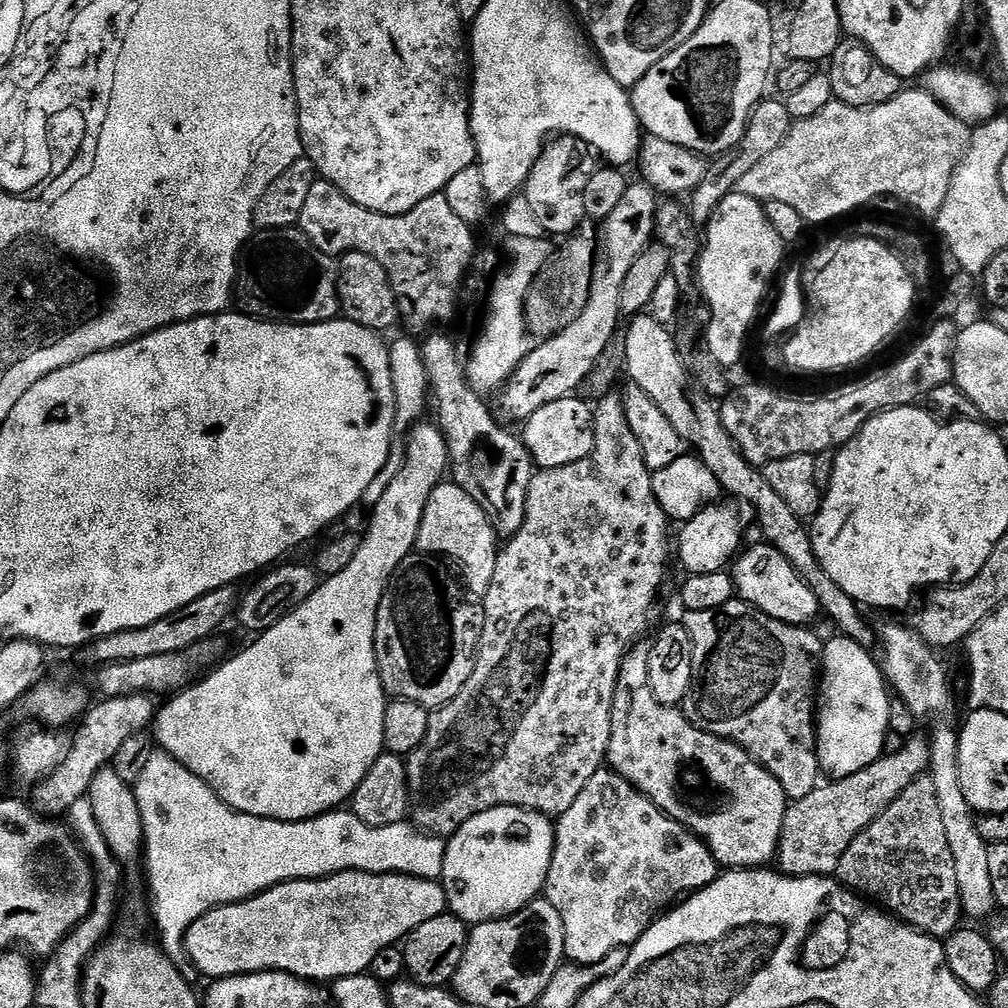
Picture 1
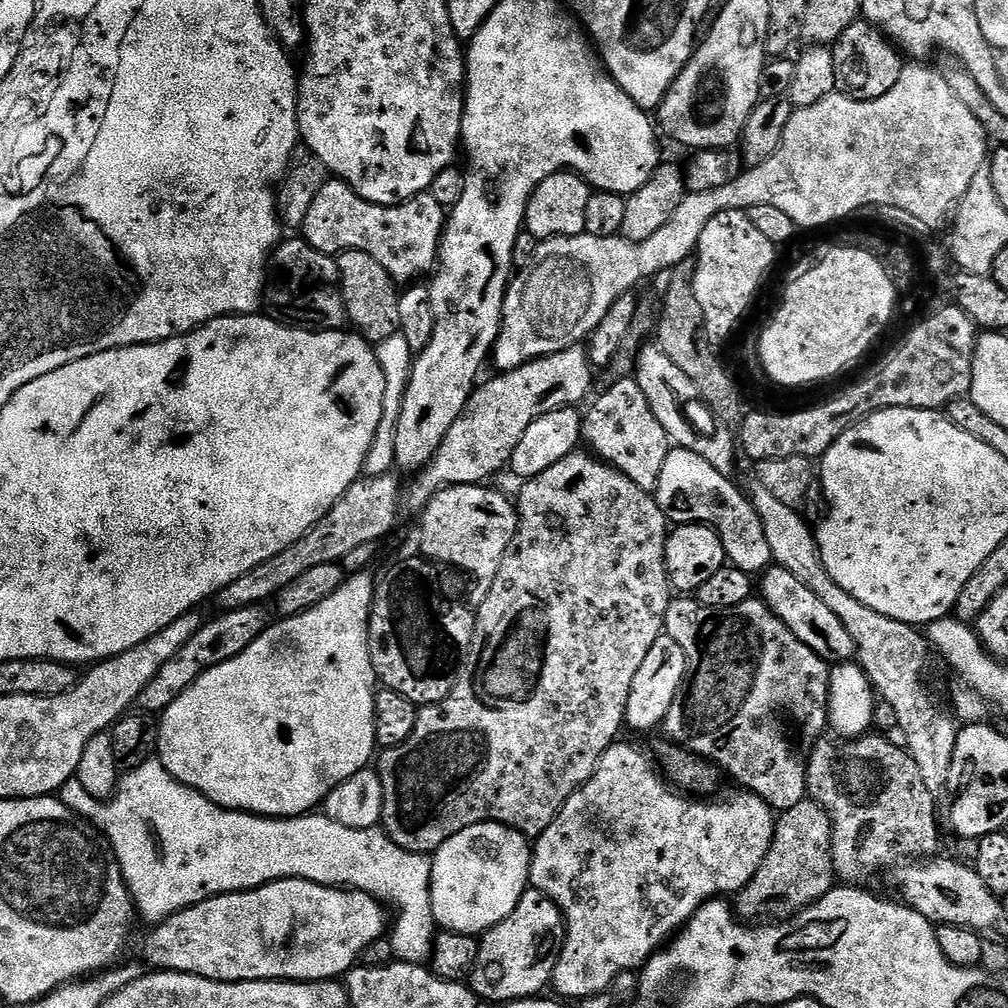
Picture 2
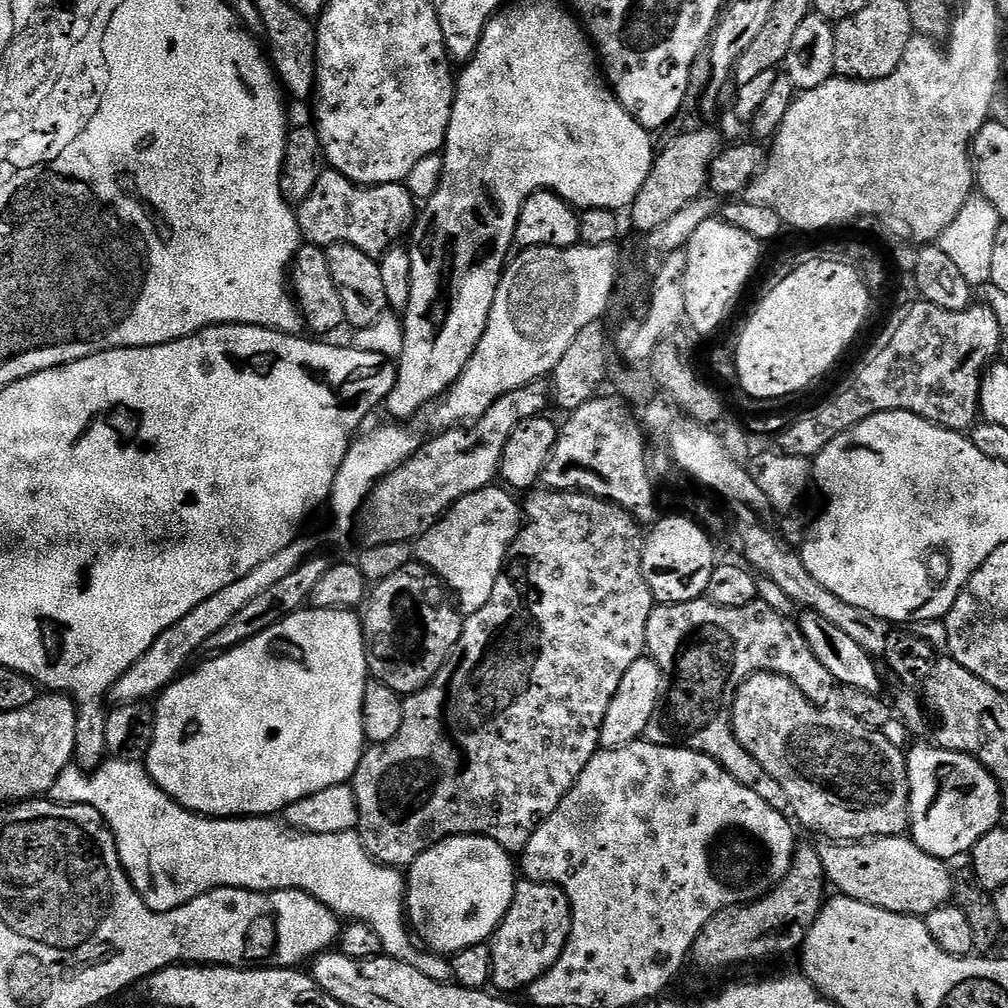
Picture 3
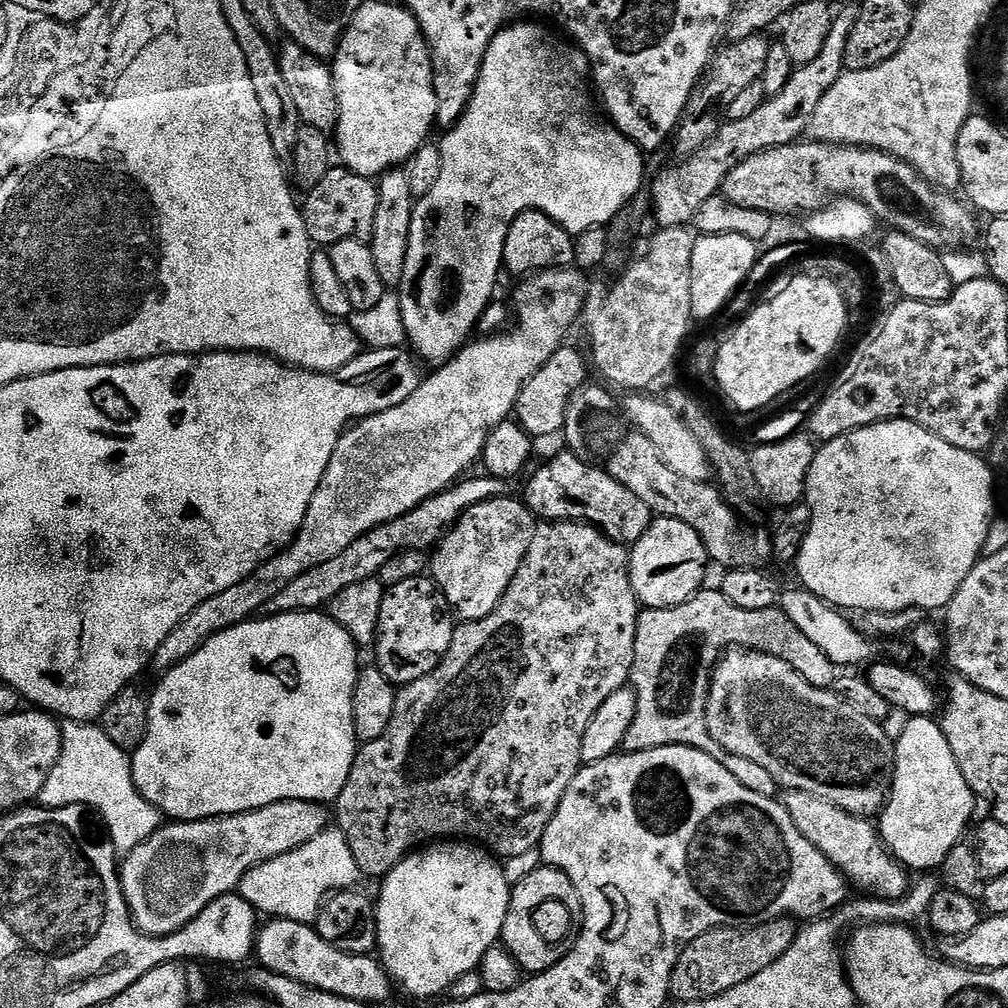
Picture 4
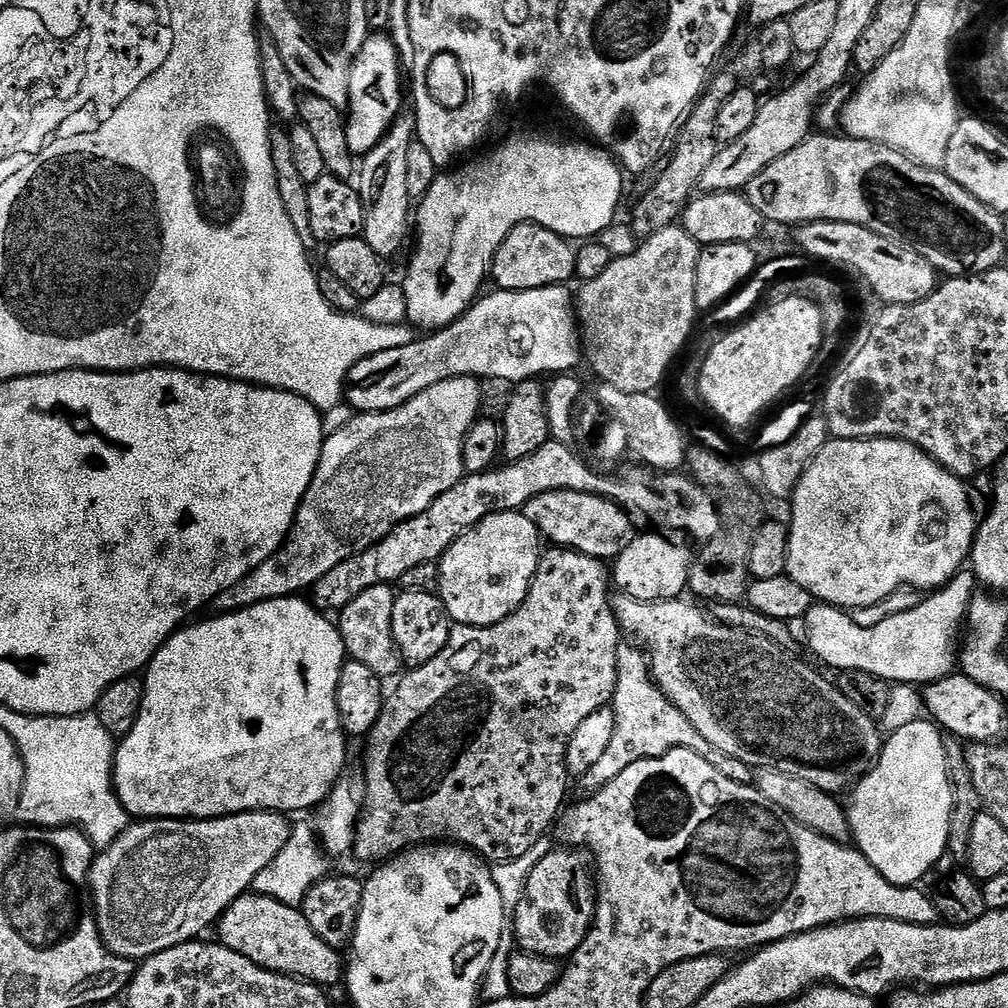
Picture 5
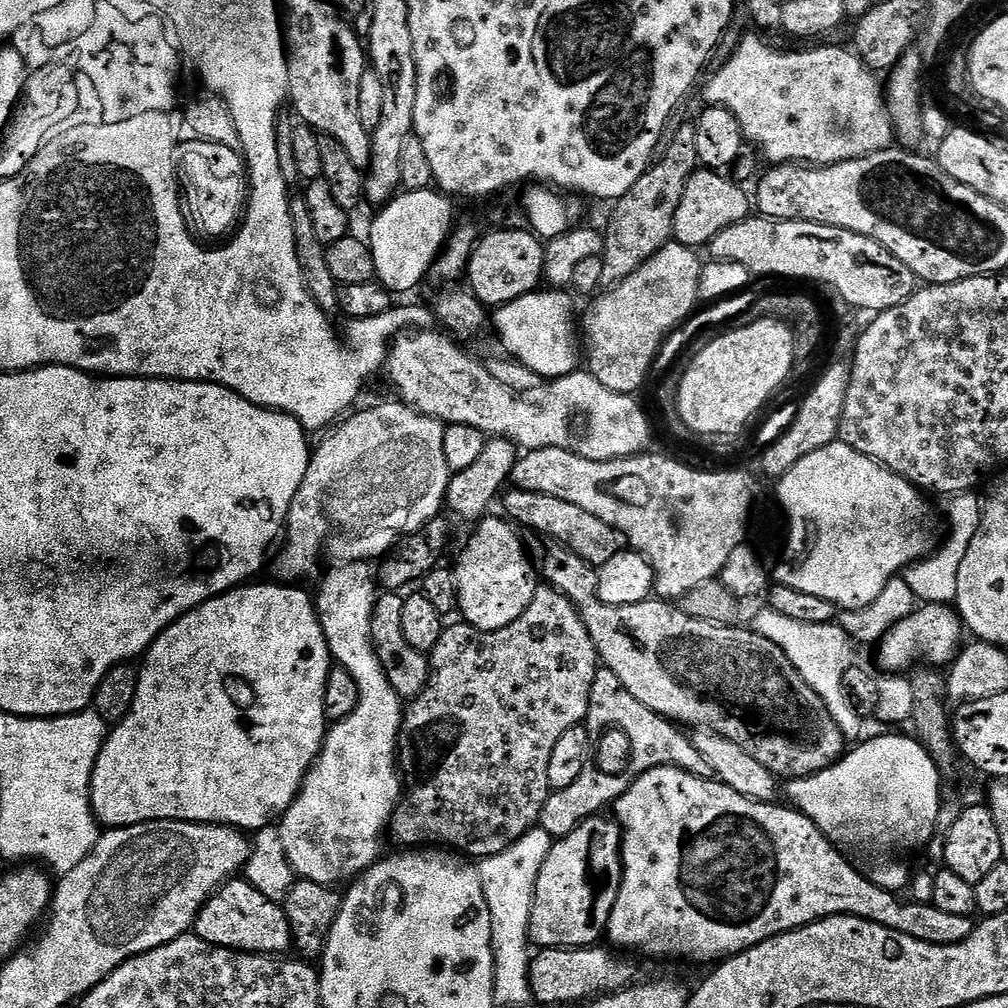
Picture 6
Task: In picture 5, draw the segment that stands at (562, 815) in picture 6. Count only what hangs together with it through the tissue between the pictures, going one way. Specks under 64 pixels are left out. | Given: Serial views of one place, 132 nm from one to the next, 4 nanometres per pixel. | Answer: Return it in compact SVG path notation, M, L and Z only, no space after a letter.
M624 646L620 649L616 663L616 689L610 707L615 715L614 732L610 734L610 742L607 743L599 761L592 769L586 770L584 776L579 777L578 784L585 788L585 793L597 792L599 788L618 778L618 774L622 774L622 770L626 770L626 766L634 762L658 758L675 748L692 750L694 754L710 762L710 766L714 766L714 770L718 770L718 774L725 778L739 784L753 783L754 772L746 762L738 762L738 758L730 758L730 754L717 752L714 746L710 746L710 742L706 742L706 738L702 738L694 730L694 726L690 726L682 712L665 698L663 692L656 687L649 661L639 647Z

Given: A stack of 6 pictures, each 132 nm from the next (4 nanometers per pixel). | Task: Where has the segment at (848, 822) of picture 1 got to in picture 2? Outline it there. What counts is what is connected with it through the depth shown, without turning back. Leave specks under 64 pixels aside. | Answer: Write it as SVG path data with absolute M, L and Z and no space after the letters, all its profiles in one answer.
M806 798L798 806L779 813L770 850L762 858L758 874L735 897L734 908L748 922L759 921L759 916L765 916L763 919L768 922L790 920L831 892L837 880L832 857L832 820L821 804Z

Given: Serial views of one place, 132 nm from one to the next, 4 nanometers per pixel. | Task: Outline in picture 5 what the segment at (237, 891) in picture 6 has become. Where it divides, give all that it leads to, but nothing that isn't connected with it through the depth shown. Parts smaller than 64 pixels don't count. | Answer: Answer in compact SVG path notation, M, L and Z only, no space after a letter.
M245 894L239 896L221 914L219 928L219 943L242 954L242 958L250 958L250 962L266 970L283 976L294 976L298 980L308 980L317 986L341 983L341 953L326 946L326 942L322 942L322 938L310 930L310 922L306 922L299 907L278 902L273 896Z

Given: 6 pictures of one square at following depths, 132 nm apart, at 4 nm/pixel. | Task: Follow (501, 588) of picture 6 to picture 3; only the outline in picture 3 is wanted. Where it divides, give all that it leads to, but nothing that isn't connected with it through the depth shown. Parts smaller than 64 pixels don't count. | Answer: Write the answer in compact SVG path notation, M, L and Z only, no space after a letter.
M504 486L466 494L466 498L459 500L437 524L430 526L430 530L415 541L415 559L429 572L439 576L454 596L456 591L459 611L465 617L473 616L486 606L486 602L490 602L490 594L494 594L498 578L504 575L512 543L520 536L522 504L511 495L516 497Z

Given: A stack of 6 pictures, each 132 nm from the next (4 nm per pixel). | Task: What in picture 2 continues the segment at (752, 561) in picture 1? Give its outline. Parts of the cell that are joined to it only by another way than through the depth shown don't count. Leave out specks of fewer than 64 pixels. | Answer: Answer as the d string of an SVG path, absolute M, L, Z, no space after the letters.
M779 566L769 567L763 573L762 579L764 581L761 584L759 581L758 592L768 609L797 638L806 642L810 650L814 650L822 659L829 662L848 662L855 657L854 638L850 638L846 626L838 622L838 614L834 614L834 610L830 610L830 606L826 606L826 602L822 602L822 598L818 598L818 594L814 594L810 586L806 586L806 582L798 582L798 578L790 574L790 570Z

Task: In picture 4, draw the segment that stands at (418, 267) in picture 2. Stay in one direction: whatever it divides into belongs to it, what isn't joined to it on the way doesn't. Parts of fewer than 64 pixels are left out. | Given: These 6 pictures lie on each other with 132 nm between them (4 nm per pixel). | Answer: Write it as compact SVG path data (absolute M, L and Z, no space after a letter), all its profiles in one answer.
M333 166L328 169L326 178L318 182L318 186L307 189L305 200L302 200L304 225L313 245L331 246L343 240L364 240L371 237L374 230L374 213L378 210L378 190L375 179L354 174L343 166Z

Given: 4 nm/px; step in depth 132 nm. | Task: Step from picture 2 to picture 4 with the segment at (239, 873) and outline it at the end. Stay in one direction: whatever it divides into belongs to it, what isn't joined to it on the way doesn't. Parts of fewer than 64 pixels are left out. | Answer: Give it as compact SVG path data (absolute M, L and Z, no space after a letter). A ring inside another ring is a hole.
M68 722L62 728L62 750L54 770L50 770L48 784L42 786L39 803L46 808L64 808L73 802L86 802L87 807L102 817L106 831L117 853L134 850L150 834L162 826L162 813L136 789L132 777L132 762L125 749L114 746L103 727L92 722ZM329 830L278 858L254 866L242 878L238 895L250 902L257 913L264 915L265 912L265 917L315 925L329 895L337 890L355 889L356 879L361 876L358 862L354 862L354 854L344 835L339 830Z

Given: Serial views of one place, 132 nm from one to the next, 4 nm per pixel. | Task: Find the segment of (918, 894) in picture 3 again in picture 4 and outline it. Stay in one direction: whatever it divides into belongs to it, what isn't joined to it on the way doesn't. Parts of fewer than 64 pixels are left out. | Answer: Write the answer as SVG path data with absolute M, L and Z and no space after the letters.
M787 789L783 793L784 808L794 818L794 826L802 830L802 838L810 842L832 865L838 869L849 885L861 888L861 893L871 894L882 900L901 900L910 889L909 869L905 868L880 839L880 829L869 817L855 816L834 802L826 802L802 790Z

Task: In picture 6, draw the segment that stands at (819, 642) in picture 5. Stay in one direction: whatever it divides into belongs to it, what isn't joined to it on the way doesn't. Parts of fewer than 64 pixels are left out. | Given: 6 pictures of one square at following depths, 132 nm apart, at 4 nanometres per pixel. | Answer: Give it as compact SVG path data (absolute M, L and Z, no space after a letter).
M940 603L921 605L902 621L896 623L879 640L878 662L882 668L881 671L888 674L902 674L915 667L914 664L920 658L930 663L927 665L936 668L945 667L955 660L960 643L963 641L962 634L964 635L963 620L955 607Z

